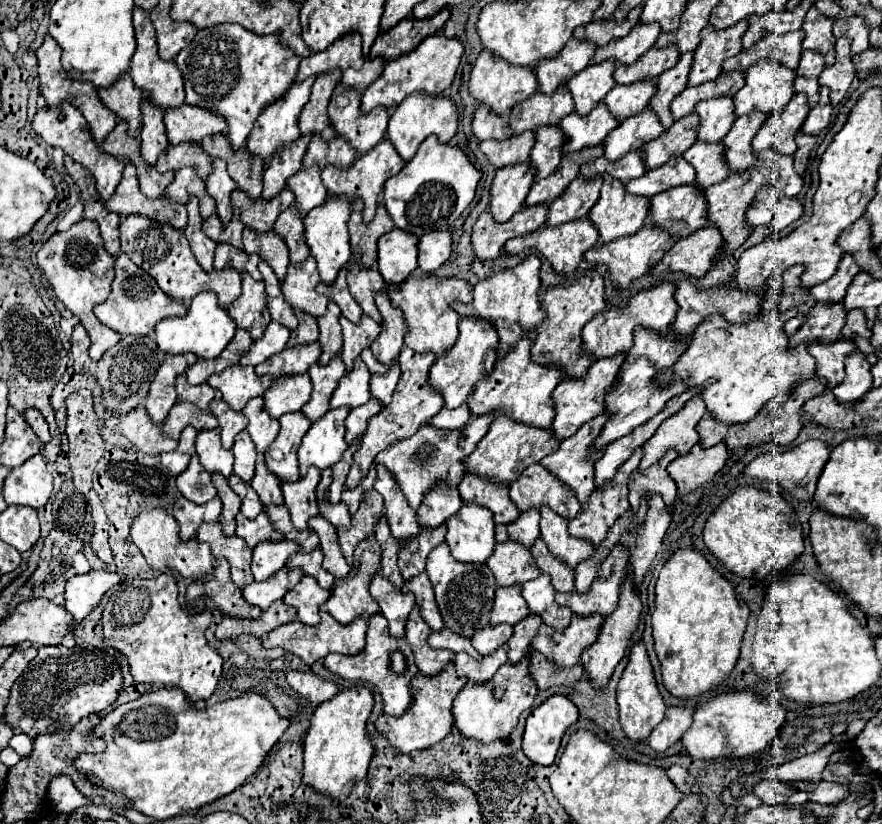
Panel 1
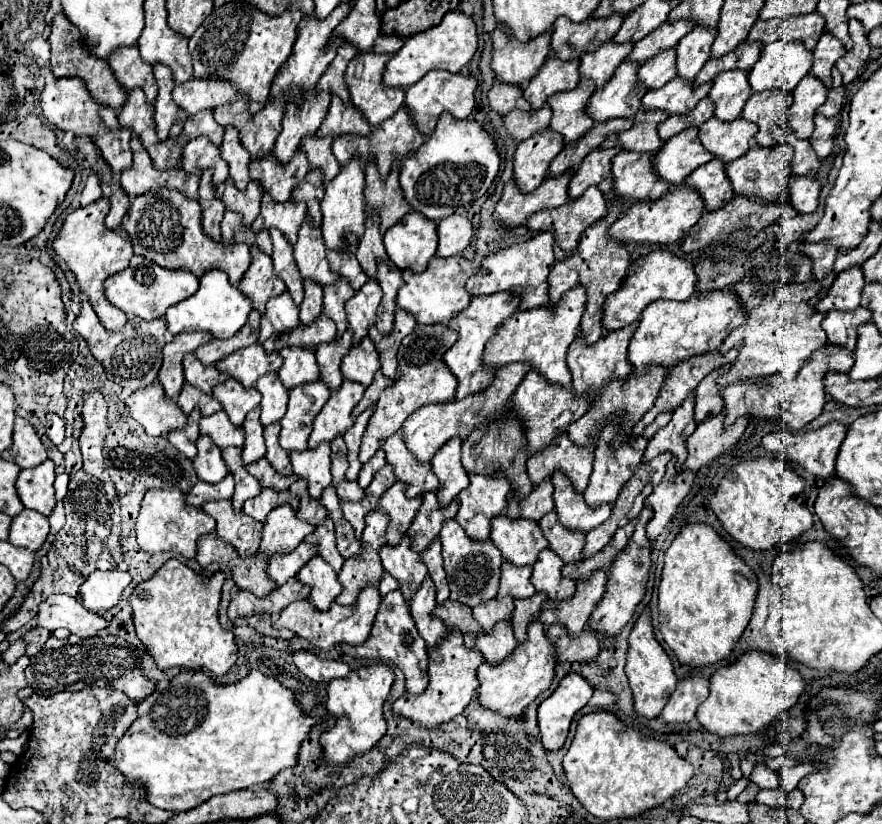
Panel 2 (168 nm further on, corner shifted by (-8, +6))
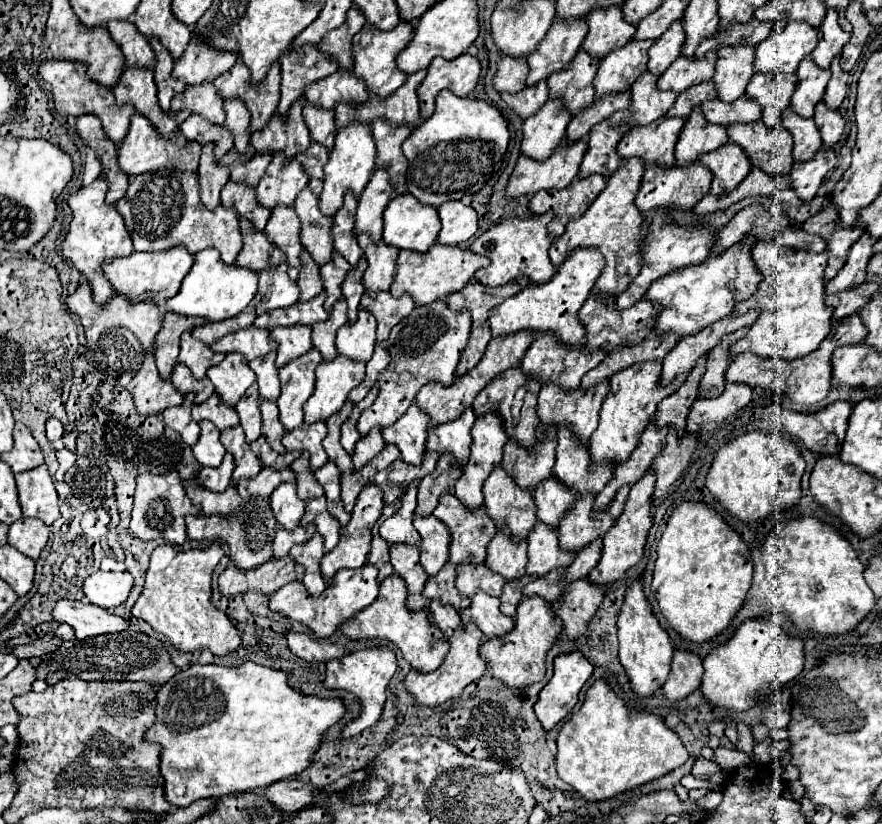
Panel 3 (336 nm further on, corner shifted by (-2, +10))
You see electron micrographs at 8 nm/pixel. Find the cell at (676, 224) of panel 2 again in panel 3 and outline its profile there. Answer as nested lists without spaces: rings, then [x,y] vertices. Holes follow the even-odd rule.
[[[698,161],[686,165],[686,167],[662,167],[662,165],[646,165],[648,169],[644,171],[644,179],[636,197],[636,207],[642,213],[648,213],[650,209],[658,209],[658,207],[686,207],[692,209],[708,191],[710,191],[710,183],[712,183],[712,173],[706,165],[698,165]]]

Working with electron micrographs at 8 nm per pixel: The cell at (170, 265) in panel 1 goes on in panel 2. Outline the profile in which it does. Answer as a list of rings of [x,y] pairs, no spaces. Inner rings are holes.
[[[158,189],[156,193],[144,193],[136,197],[122,219],[122,227],[128,231],[134,253],[148,257],[166,269],[186,269],[196,277],[202,277],[208,269],[220,269],[236,285],[250,265],[248,245],[224,245],[214,243],[200,229],[200,205],[188,201],[182,193],[170,189]]]

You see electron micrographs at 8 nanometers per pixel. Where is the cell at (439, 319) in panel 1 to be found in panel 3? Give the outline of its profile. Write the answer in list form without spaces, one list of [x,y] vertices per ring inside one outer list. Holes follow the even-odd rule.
[[[434,243],[426,253],[410,253],[404,249],[400,251],[396,261],[396,275],[390,293],[394,297],[400,297],[402,293],[410,293],[416,305],[428,305],[438,299],[446,299],[448,293],[454,293],[456,289],[462,289],[472,279],[472,275],[486,265],[490,265],[490,259],[484,255],[476,255],[470,249],[460,249],[440,243]]]

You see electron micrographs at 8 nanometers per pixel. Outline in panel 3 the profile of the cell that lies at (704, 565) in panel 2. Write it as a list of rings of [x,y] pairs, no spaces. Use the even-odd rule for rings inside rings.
[[[684,501],[672,511],[656,553],[658,559],[654,569],[652,593],[658,599],[662,617],[674,627],[674,631],[680,633],[680,637],[694,643],[710,641],[712,637],[722,633],[742,607],[744,597],[752,585],[752,557],[742,537],[710,505],[702,501]]]

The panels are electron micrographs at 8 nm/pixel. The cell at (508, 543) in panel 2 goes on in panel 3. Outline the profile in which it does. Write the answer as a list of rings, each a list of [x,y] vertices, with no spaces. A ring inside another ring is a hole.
[[[502,463],[494,465],[494,471],[484,485],[484,505],[494,519],[496,527],[508,527],[514,541],[526,539],[536,521],[536,505],[530,489],[520,487],[504,469]]]

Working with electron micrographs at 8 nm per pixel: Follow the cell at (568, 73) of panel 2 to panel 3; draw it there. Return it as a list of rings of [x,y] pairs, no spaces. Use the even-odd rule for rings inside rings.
[[[586,17],[574,19],[574,21],[554,21],[540,45],[534,53],[528,57],[530,73],[526,79],[526,85],[536,85],[538,81],[550,77],[550,73],[556,73],[560,69],[566,69],[578,49],[582,47],[582,41],[588,33]]]

